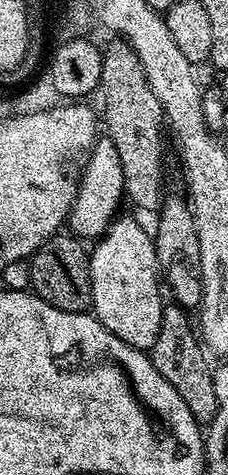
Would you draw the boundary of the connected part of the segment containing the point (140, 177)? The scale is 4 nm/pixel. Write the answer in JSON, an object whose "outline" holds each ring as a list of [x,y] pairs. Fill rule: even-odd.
{"outline":[[[115,41],[111,48],[106,48],[103,56],[103,72],[99,82],[99,91],[103,95],[103,119],[107,122],[106,134],[114,143],[119,154],[119,164],[123,167],[123,186],[126,194],[139,207],[147,207],[159,195],[159,158],[163,155],[163,139],[159,134],[165,131],[165,116],[163,107],[157,101],[149,81],[145,77],[145,69],[133,53],[128,43]]]}

